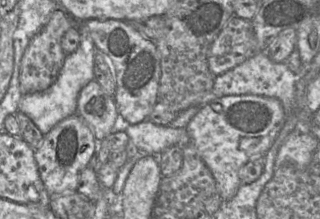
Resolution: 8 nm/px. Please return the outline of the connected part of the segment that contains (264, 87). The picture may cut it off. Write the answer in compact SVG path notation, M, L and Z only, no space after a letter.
M260 52L235 68L215 77L212 92L216 99L225 96L258 95L279 100L286 116L295 112L297 76L284 64L273 62Z

